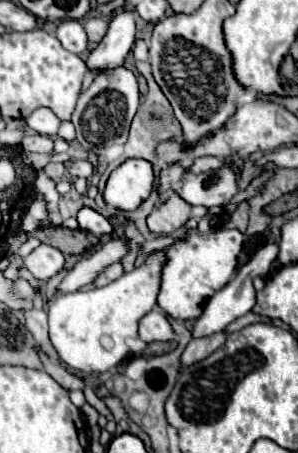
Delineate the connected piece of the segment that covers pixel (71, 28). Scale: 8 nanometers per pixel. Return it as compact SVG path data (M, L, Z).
M77 20L59 22L55 36L63 44L63 48L73 54L83 54L87 50L87 34L83 30L83 24Z

